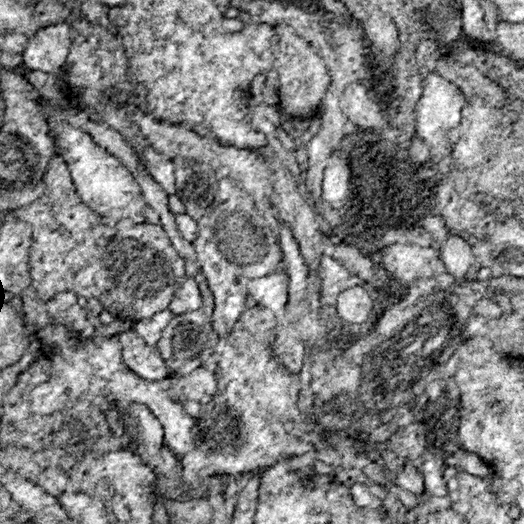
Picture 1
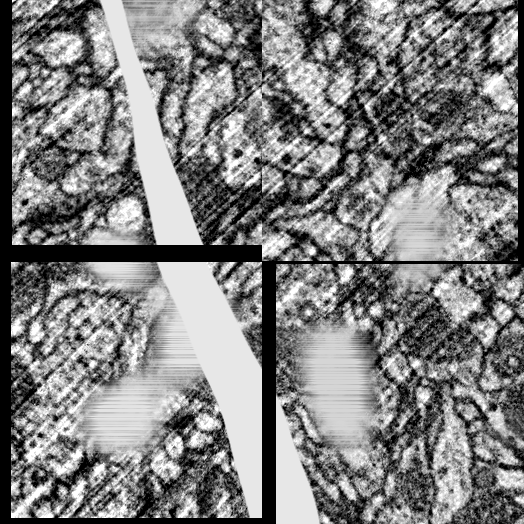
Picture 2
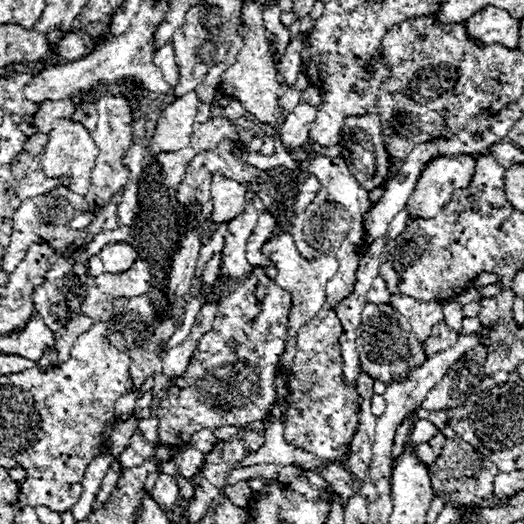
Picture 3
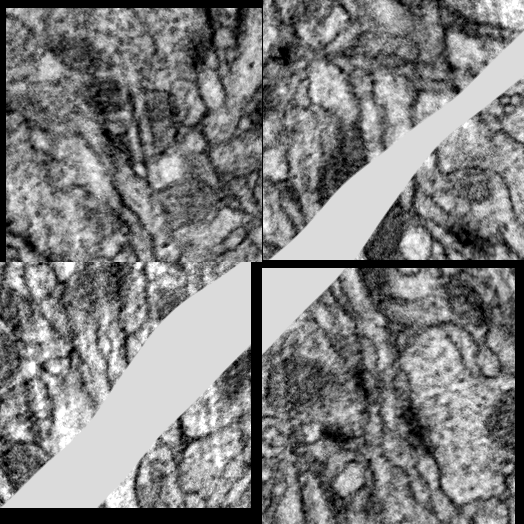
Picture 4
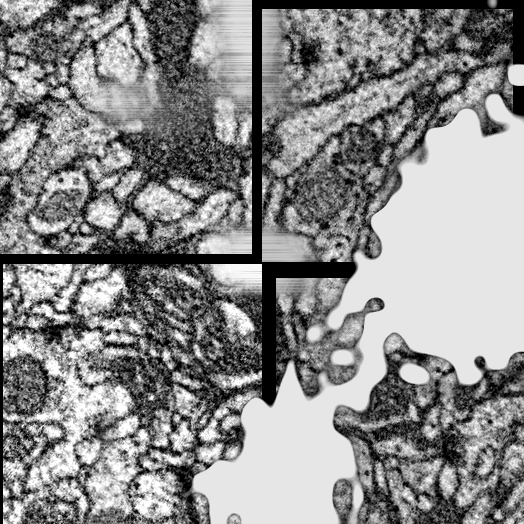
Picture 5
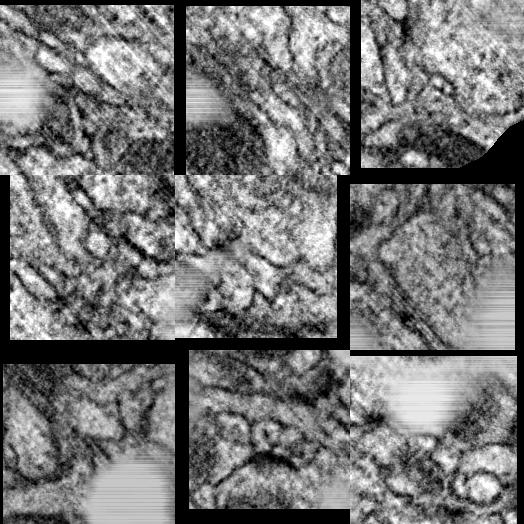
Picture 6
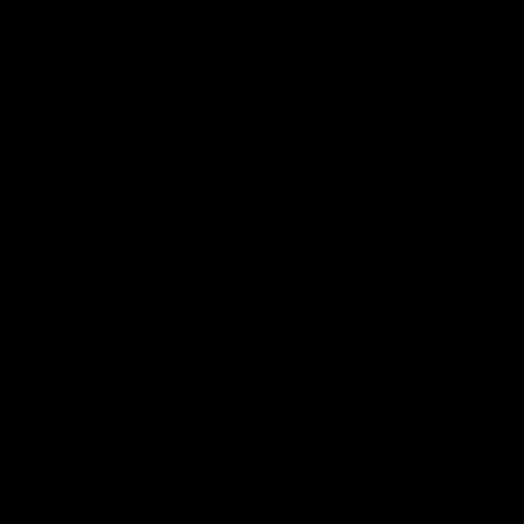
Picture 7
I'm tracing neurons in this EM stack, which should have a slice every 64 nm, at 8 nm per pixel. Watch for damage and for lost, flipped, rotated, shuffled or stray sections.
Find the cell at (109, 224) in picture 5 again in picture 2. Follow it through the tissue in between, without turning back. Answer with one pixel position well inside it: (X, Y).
(126, 216)

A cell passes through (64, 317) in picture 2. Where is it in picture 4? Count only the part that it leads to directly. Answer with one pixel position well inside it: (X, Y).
(465, 344)

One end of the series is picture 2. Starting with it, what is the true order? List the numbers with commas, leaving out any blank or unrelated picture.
2, 4, 3, 6, 1, 5

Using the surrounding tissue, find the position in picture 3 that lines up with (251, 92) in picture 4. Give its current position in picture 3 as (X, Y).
(261, 119)

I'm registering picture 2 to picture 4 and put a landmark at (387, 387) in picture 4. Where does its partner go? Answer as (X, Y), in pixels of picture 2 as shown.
(135, 364)

